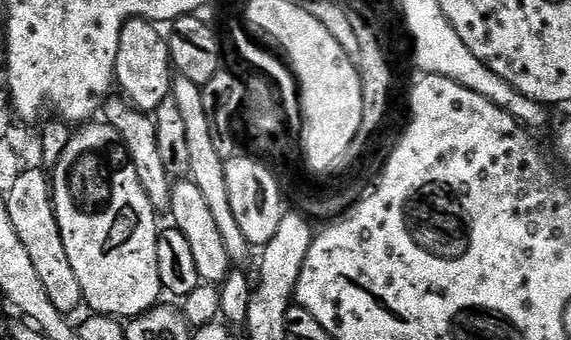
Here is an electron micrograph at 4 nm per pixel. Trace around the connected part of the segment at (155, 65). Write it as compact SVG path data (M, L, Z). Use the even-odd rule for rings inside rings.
M133 18L126 22L120 32L120 52L116 52L114 76L117 89L127 102L136 110L152 112L160 108L165 98L172 94L172 63L170 44L157 25L145 22L142 18Z

